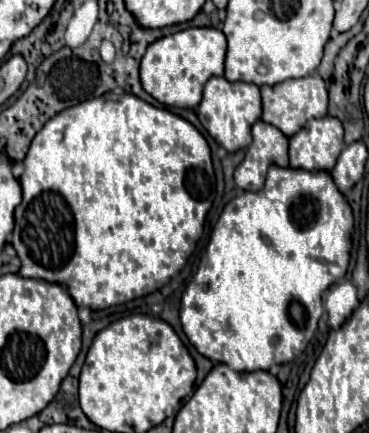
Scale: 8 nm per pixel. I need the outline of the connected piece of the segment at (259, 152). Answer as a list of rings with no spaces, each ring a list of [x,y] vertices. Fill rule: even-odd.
[[[258,119],[252,125],[252,143],[246,149],[246,157],[234,171],[236,185],[258,191],[264,185],[270,163],[288,165],[288,137],[278,127]]]

